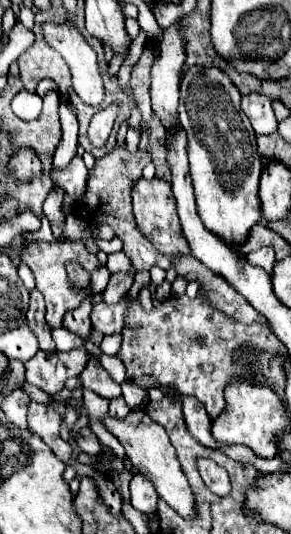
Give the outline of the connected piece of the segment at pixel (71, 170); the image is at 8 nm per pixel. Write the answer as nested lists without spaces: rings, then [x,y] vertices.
[[[73,157],[73,161],[65,169],[51,169],[51,179],[55,185],[63,187],[79,205],[83,203],[83,191],[87,185],[87,167],[81,157]]]

